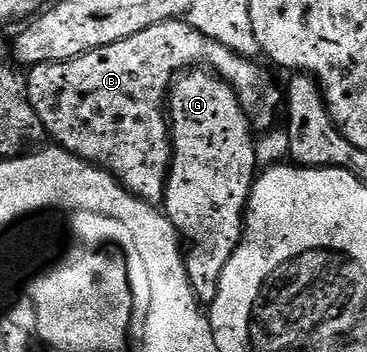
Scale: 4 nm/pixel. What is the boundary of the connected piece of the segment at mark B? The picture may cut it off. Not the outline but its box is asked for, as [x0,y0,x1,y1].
[26,20,281,204]

